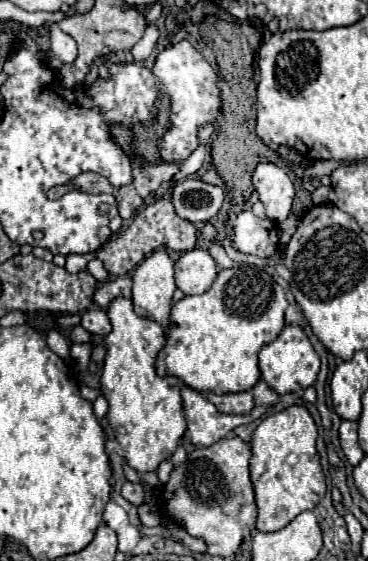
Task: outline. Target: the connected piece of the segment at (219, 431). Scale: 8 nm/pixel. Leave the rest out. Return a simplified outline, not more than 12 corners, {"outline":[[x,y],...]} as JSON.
{"outline":[[181,386],[185,438],[211,446],[233,428],[261,418],[268,406],[247,416],[227,416],[201,394]]}

